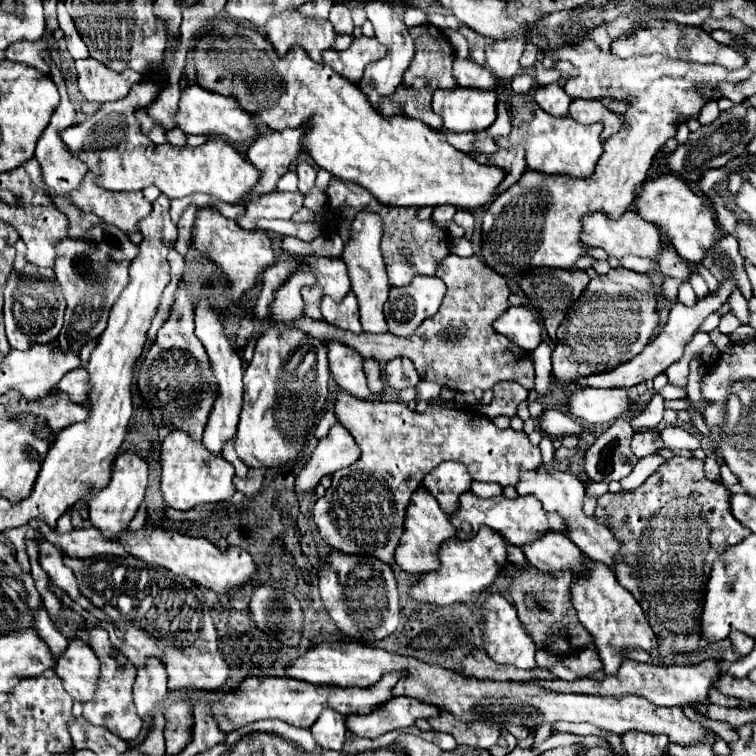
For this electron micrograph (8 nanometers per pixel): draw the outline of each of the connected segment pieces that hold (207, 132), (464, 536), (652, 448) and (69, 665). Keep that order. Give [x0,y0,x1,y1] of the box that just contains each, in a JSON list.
[[176,86,258,142],[450,492,554,546],[632,430,664,458],[54,640,100,702]]

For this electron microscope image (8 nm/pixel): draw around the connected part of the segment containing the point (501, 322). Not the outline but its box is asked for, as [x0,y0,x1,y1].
[492,306,542,352]

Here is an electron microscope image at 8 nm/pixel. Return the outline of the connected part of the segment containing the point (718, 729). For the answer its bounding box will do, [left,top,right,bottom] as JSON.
[684,706,738,742]

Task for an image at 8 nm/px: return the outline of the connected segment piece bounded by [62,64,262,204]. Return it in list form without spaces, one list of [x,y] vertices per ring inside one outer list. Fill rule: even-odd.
[[[164,64],[160,68],[152,68],[152,74],[144,76],[140,84],[132,90],[128,100],[118,100],[116,104],[104,104],[94,116],[86,118],[82,124],[66,128],[62,132],[64,144],[72,148],[72,152],[88,164],[92,172],[100,176],[100,186],[124,192],[124,190],[144,190],[150,184],[156,184],[160,192],[168,198],[184,198],[194,192],[204,192],[220,198],[222,202],[238,204],[242,202],[252,188],[260,182],[262,172],[248,160],[244,154],[234,150],[224,140],[206,140],[202,146],[170,146],[152,144],[142,132],[134,118],[134,110],[146,108],[158,96],[158,82],[166,78]]]

